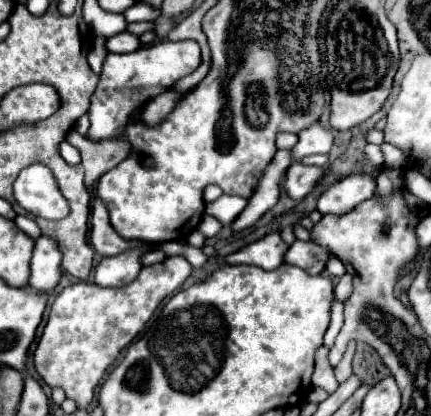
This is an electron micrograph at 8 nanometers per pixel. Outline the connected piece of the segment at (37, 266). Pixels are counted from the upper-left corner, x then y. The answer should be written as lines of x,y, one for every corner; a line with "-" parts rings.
41,235
35,241
35,251
31,259
31,279
29,287
37,293
51,293
61,281
61,253
57,247
47,247
47,239

